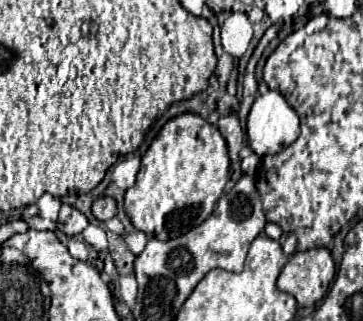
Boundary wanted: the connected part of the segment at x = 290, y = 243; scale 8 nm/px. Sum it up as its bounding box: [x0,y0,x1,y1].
[279,233,297,256]

